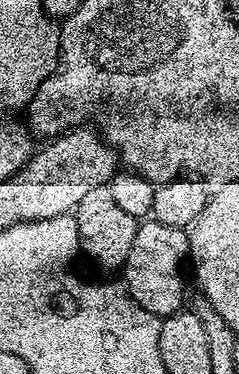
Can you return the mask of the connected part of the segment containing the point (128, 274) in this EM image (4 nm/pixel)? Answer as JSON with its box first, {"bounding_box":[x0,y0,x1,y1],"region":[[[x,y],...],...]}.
{"bounding_box":[122,218,188,317],"region":[[[149,218],[141,222],[134,233],[134,245],[130,245],[130,253],[126,257],[122,268],[123,286],[135,303],[142,305],[146,313],[154,313],[161,317],[173,315],[175,311],[181,310],[184,303],[184,275],[180,270],[185,270],[188,259],[188,232],[183,227],[174,225],[162,225],[158,221]]]}

